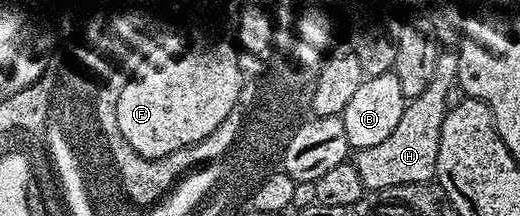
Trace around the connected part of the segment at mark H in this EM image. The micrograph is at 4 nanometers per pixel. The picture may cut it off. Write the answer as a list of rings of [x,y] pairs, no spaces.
[[[453,50],[438,51],[433,81],[425,87],[423,94],[412,97],[399,118],[399,126],[379,146],[356,149],[351,163],[363,178],[363,186],[370,192],[383,194],[391,186],[404,184],[428,184],[436,177],[439,158],[439,130],[443,130],[443,118],[449,111],[447,90],[457,83],[459,58]]]

